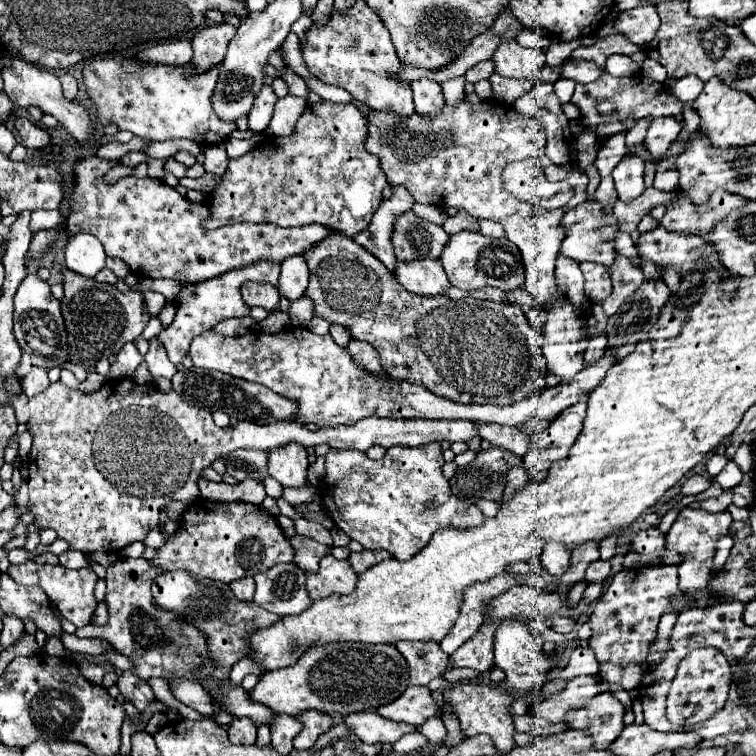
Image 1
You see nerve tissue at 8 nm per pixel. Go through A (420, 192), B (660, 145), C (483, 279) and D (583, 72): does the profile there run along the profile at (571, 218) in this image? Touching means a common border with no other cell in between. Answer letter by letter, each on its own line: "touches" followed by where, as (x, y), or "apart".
A: touches (564, 232)
B: apart
C: apart
D: apart

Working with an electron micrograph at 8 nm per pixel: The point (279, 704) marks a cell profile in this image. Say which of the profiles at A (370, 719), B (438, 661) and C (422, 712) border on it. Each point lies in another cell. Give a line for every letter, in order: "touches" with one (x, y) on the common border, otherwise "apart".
A: touches (357, 711)
B: touches (405, 661)
C: touches (394, 699)

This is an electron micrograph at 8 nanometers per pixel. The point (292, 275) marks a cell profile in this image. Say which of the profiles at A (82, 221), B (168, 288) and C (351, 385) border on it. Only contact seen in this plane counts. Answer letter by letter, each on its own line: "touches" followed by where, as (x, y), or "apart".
A: touches (289, 257)
B: apart
C: apart

